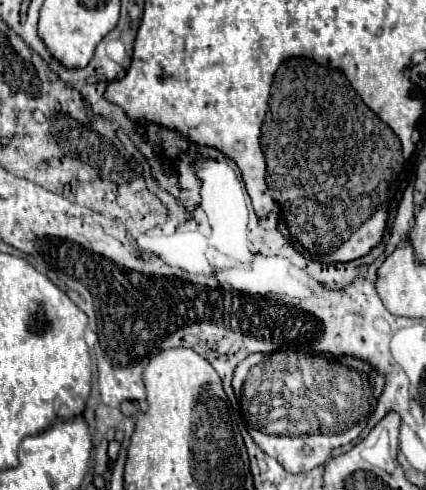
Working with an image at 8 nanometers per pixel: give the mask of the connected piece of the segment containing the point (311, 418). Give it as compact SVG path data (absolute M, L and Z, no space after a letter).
M276 351L276 353L268 353L268 355L262 353L254 353L249 355L244 361L238 364L234 371L234 393L237 397L242 399L242 411L246 415L246 421L248 421L248 433L252 435L252 439L256 441L256 445L270 457L274 457L286 471L290 473L302 473L302 471L310 471L314 467L320 467L328 461L330 457L330 451L336 449L336 447L342 447L342 445L348 445L352 443L360 431L366 427L366 421L368 421L368 415L372 413L372 407L374 407L374 395L376 395L376 401L378 401L378 393L384 389L384 377L380 373L376 373L376 369L372 369L372 365L368 365L366 361L360 361L356 357L346 357L346 359L334 359L330 355L308 355L304 351Z

